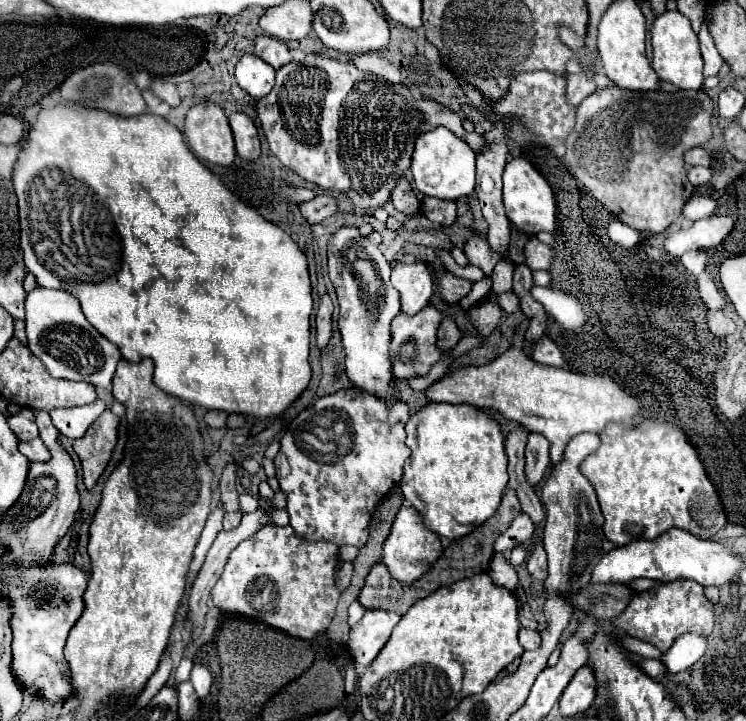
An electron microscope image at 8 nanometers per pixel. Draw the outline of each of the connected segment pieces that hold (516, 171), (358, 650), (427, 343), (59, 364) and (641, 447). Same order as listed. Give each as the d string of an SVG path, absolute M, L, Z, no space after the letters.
M523 157L511 159L503 171L503 203L509 221L527 235L537 235L541 231L555 234L557 224L557 207L555 192L551 191L545 177Z
M366 610L363 619L350 630L348 647L355 663L369 665L381 647L387 643L393 627L399 623L401 615L395 611Z
M425 307L421 309L421 313L417 313L415 317L405 317L399 315L391 321L391 345L389 345L389 353L391 353L391 371L395 377L399 379L409 379L409 377L421 377L427 375L429 369L447 353L437 349L437 327L441 323L441 313L435 307Z
M37 287L27 295L25 311L29 349L35 357L43 361L43 365L53 377L85 381L105 391L111 391L111 377L121 359L121 351L85 319L77 297L65 291Z
M643 418L631 428L609 423L599 437L601 445L581 463L581 473L597 493L609 541L621 547L635 539L657 539L671 527L711 539L727 523L717 491L683 431Z

